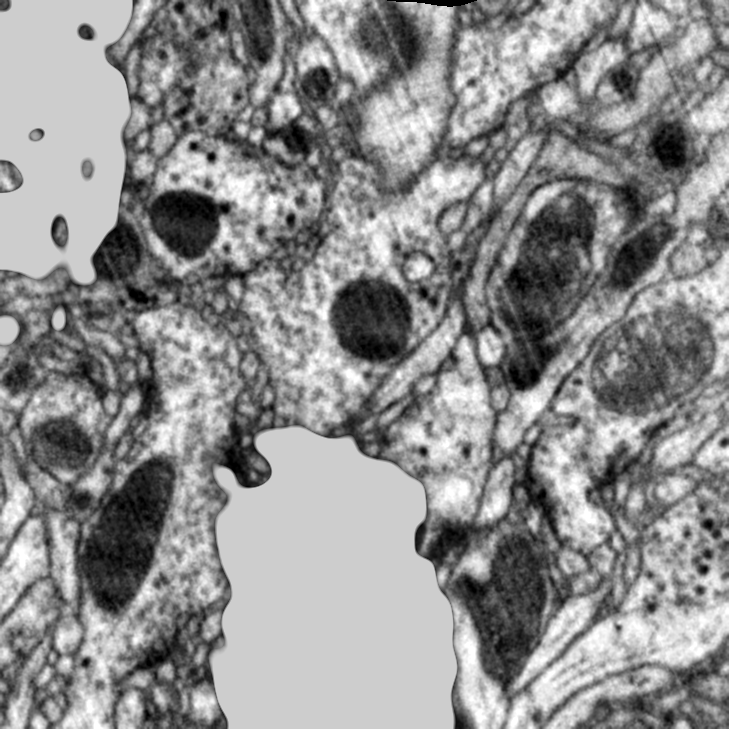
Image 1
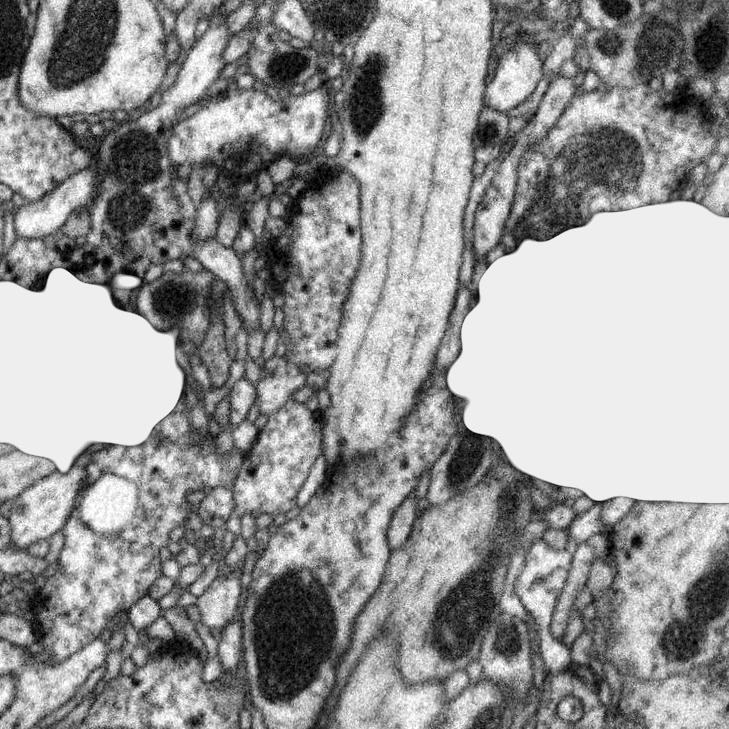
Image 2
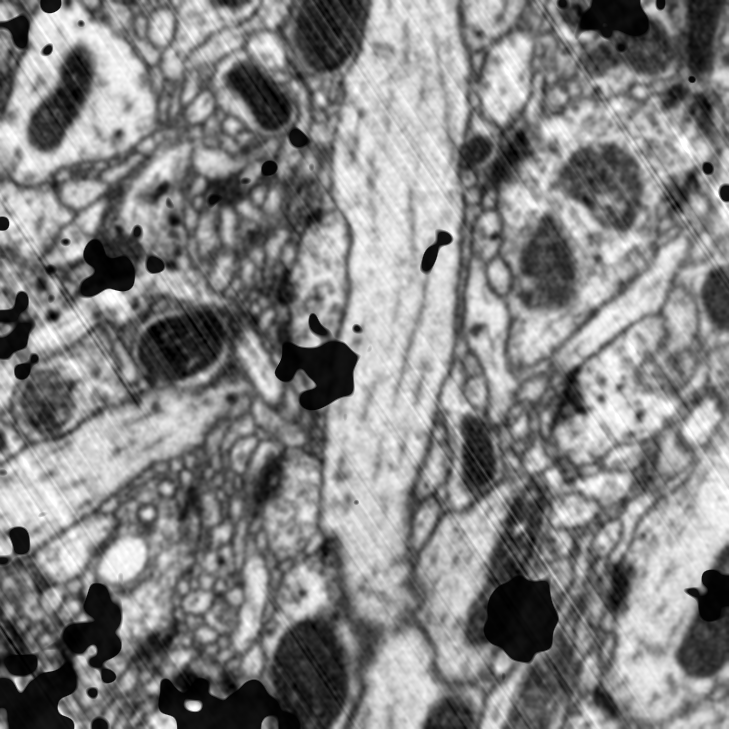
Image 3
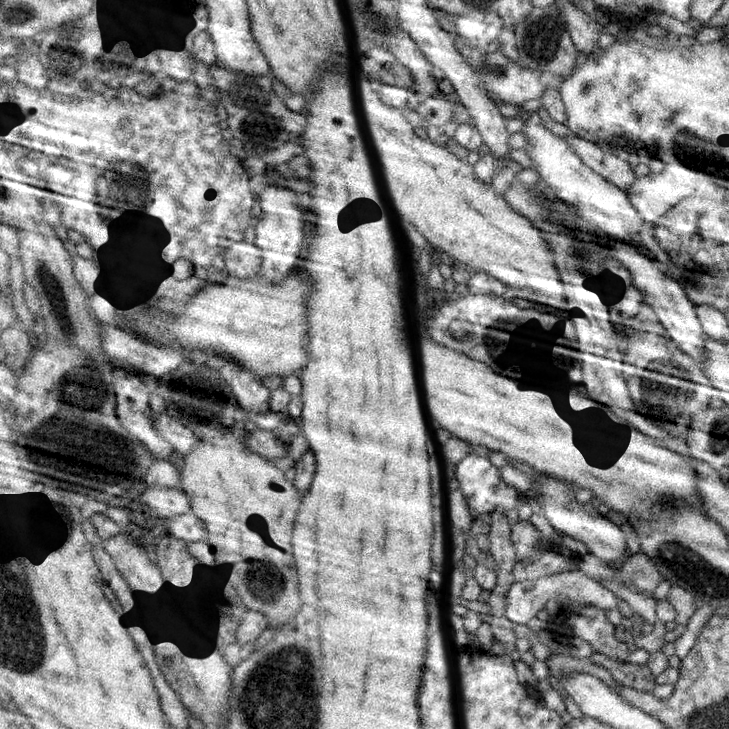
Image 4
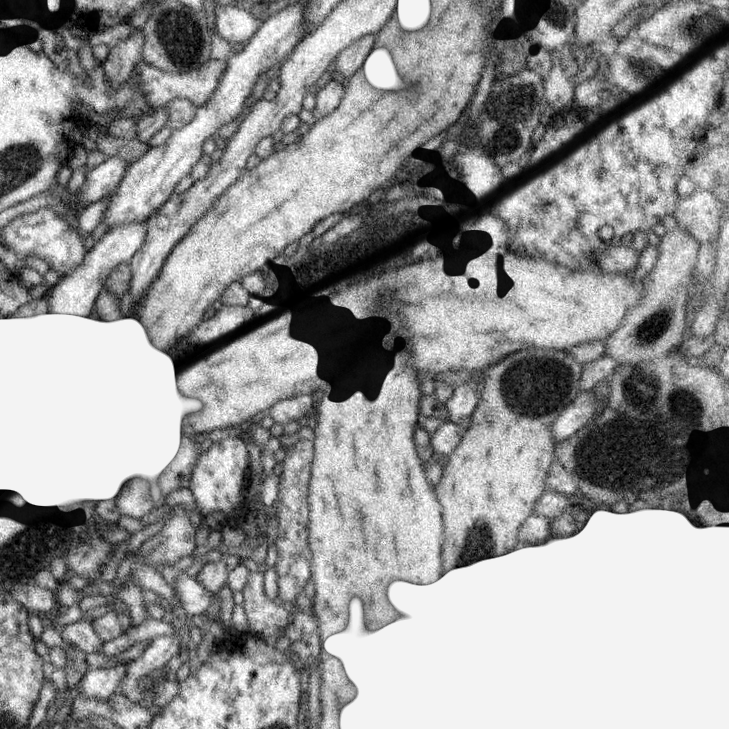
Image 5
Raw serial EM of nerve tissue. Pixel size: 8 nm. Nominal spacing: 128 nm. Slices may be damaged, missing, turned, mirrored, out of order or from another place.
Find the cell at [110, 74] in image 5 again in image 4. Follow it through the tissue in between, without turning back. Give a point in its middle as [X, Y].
[584, 32]

